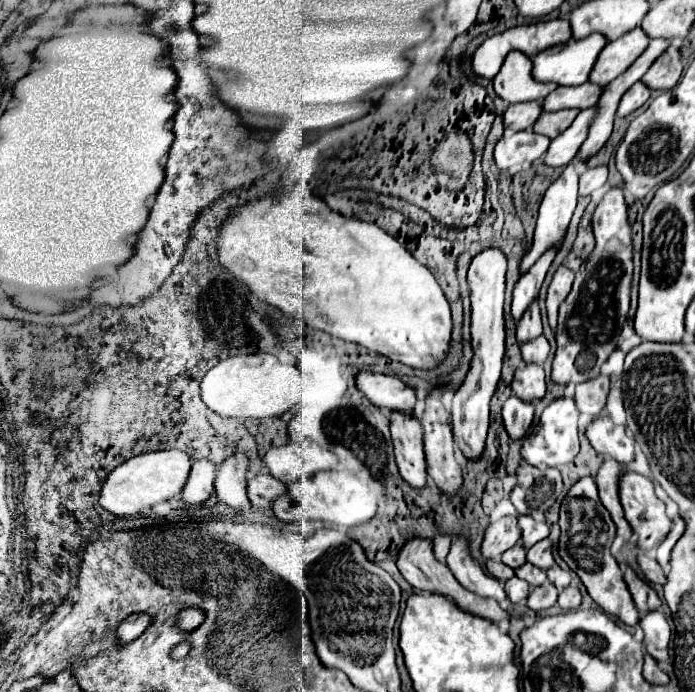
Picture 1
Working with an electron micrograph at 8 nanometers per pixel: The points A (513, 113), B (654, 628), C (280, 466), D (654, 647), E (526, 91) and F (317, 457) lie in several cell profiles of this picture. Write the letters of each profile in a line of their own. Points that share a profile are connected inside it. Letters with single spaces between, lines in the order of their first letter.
A
B D
C F
E

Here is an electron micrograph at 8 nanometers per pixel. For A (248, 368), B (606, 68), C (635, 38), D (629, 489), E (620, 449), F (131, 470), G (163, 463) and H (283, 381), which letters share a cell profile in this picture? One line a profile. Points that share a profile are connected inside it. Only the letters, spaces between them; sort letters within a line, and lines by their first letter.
A H
B C
D
E
F G

